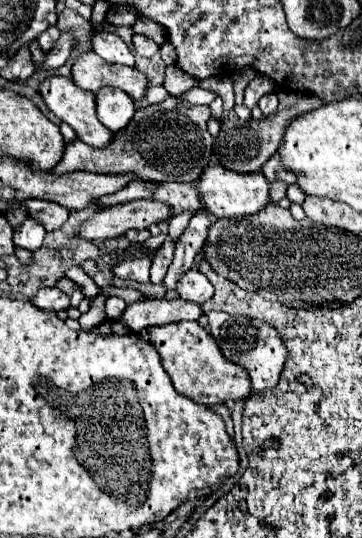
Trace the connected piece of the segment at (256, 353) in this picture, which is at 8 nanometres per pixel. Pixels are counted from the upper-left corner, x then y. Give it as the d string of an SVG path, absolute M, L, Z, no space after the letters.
M233 316L223 324L219 346L225 354L225 358L243 366L249 372L255 392L277 386L281 370L283 370L285 360L287 360L287 346L281 340L279 332L271 324L267 324L263 320L253 320L247 316Z

